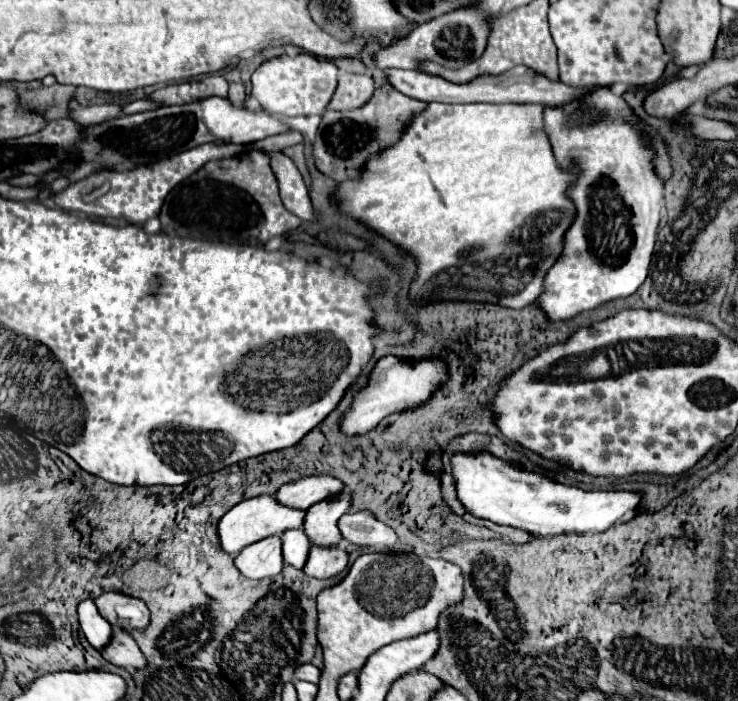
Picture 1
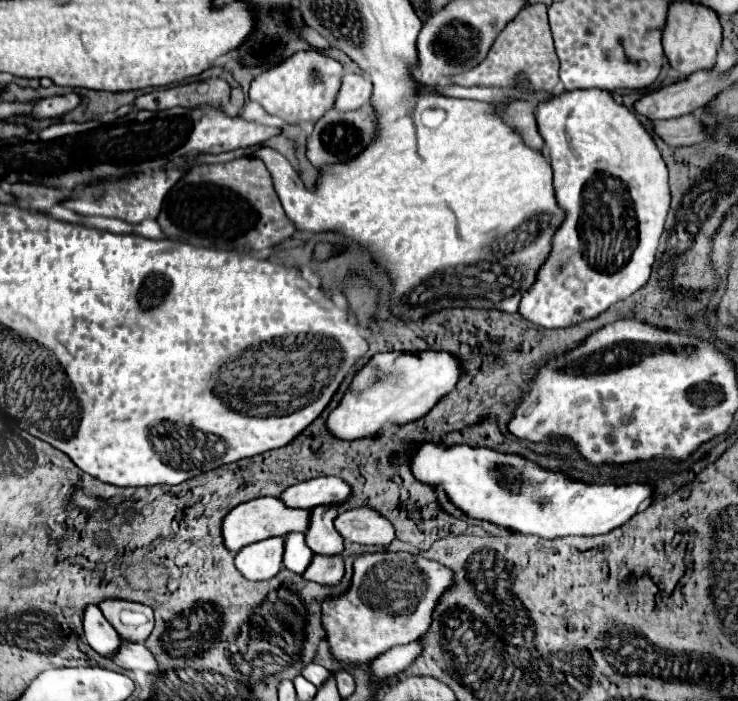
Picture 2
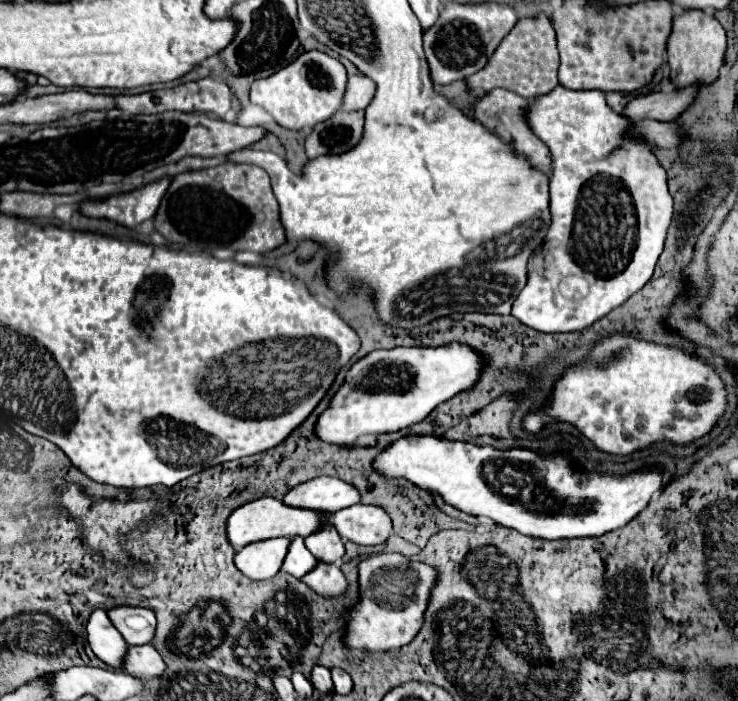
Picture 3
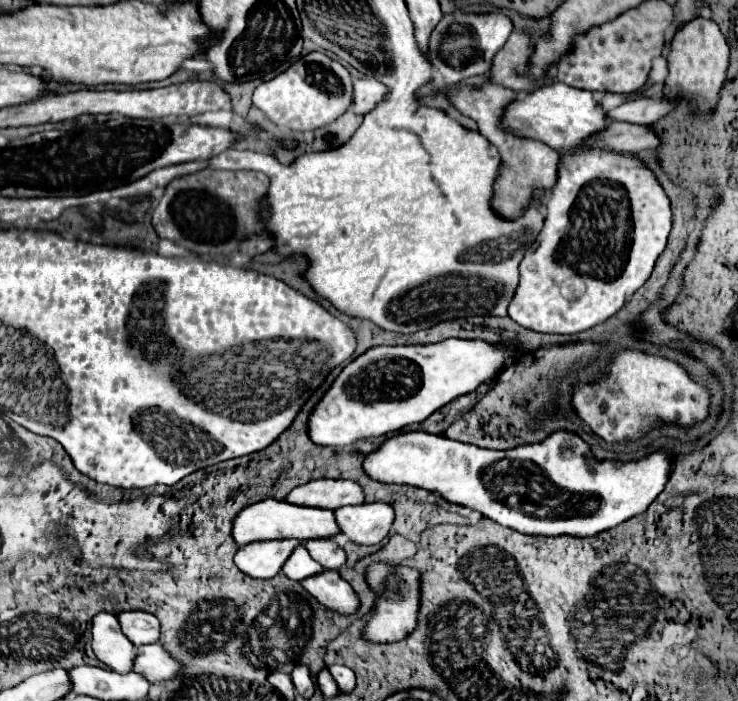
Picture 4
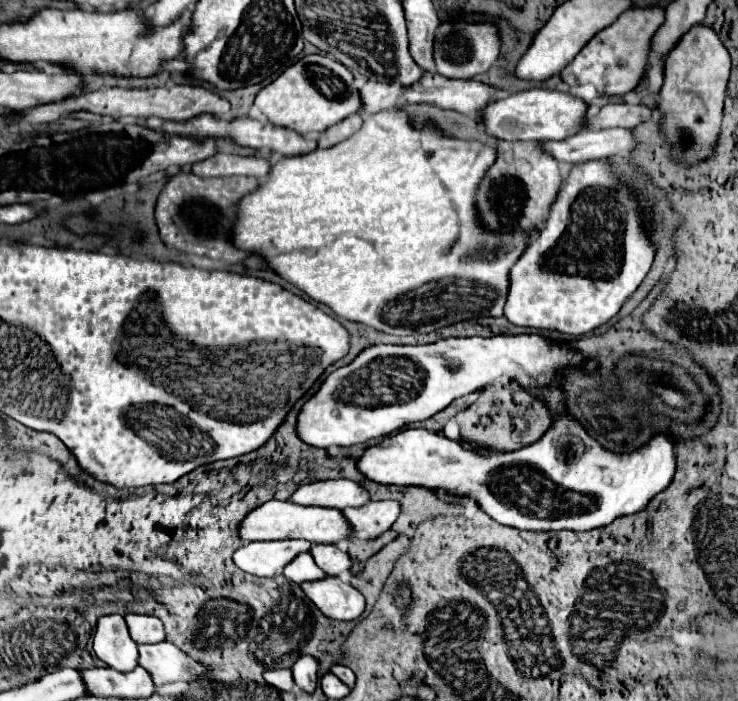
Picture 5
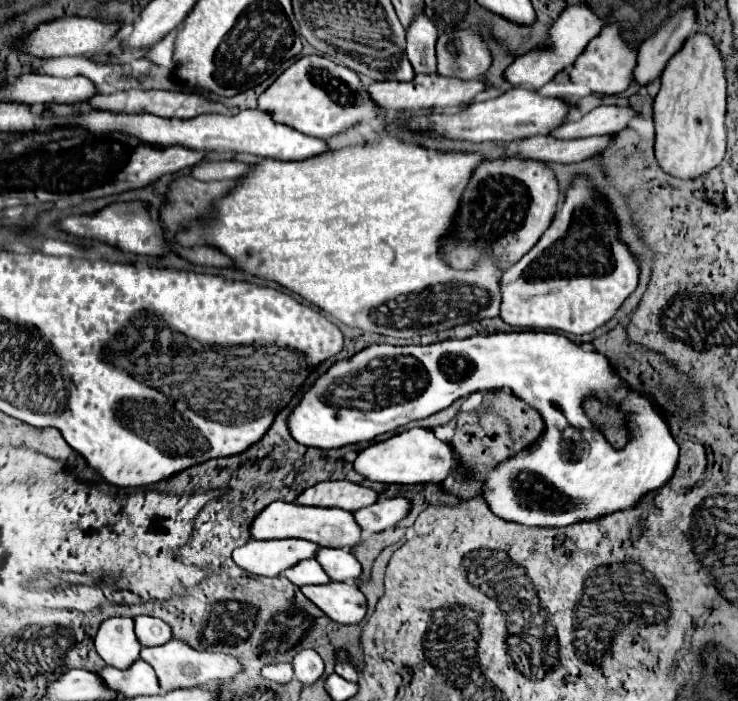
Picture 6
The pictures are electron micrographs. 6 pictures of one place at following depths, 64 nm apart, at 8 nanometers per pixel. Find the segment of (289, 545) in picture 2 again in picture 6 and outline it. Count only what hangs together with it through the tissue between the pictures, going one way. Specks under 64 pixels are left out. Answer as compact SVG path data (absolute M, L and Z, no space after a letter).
M314 558L308 560L300 560L298 564L294 564L292 568L288 568L284 572L284 576L296 584L296 586L304 586L304 584L326 584L330 578L328 574L320 568L320 564L316 564Z

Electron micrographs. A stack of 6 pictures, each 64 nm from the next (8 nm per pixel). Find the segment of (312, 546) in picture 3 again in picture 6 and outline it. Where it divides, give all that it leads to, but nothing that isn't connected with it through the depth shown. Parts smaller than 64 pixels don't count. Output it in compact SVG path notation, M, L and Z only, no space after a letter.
M318 548L318 564L332 580L356 580L360 576L360 562L344 548Z

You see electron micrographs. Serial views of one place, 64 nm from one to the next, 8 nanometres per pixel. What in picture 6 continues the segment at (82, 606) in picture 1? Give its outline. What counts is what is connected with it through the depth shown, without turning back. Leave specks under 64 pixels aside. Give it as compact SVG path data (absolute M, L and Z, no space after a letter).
M108 618L100 624L98 634L94 638L96 652L100 658L118 670L130 668L140 654L140 642L132 632L132 618Z

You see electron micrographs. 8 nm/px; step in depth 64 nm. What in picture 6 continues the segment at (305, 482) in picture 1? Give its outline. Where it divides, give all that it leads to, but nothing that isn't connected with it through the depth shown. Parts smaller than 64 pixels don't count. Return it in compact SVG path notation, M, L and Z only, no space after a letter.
M326 480L306 488L296 502L302 506L326 506L342 510L360 510L378 500L378 494L350 480Z

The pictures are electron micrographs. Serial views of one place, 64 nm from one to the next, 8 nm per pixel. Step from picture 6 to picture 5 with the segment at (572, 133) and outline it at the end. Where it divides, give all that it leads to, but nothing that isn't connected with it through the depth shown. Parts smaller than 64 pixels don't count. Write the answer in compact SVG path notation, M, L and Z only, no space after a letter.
M606 104L596 116L588 118L588 128L636 128L638 124L646 122L652 116L652 108L644 104Z

